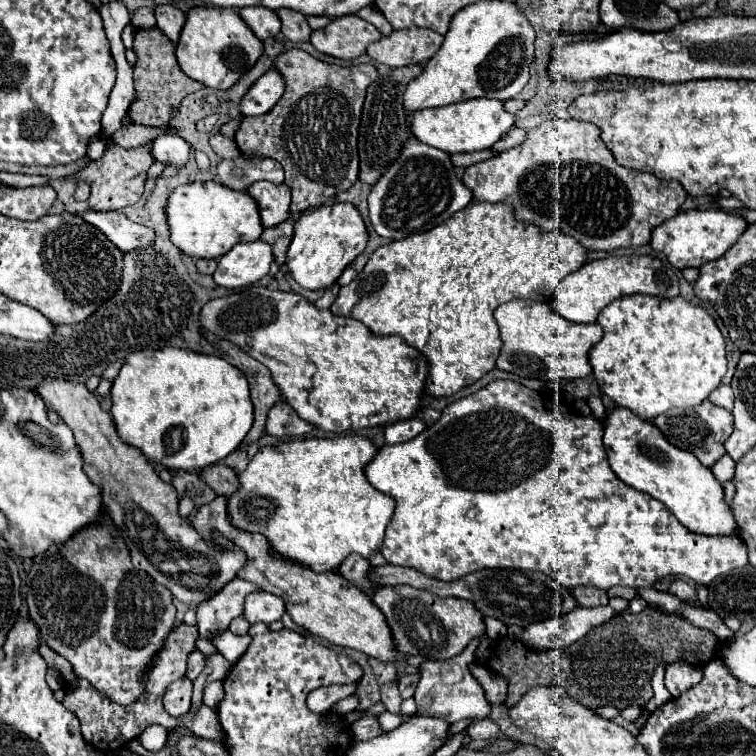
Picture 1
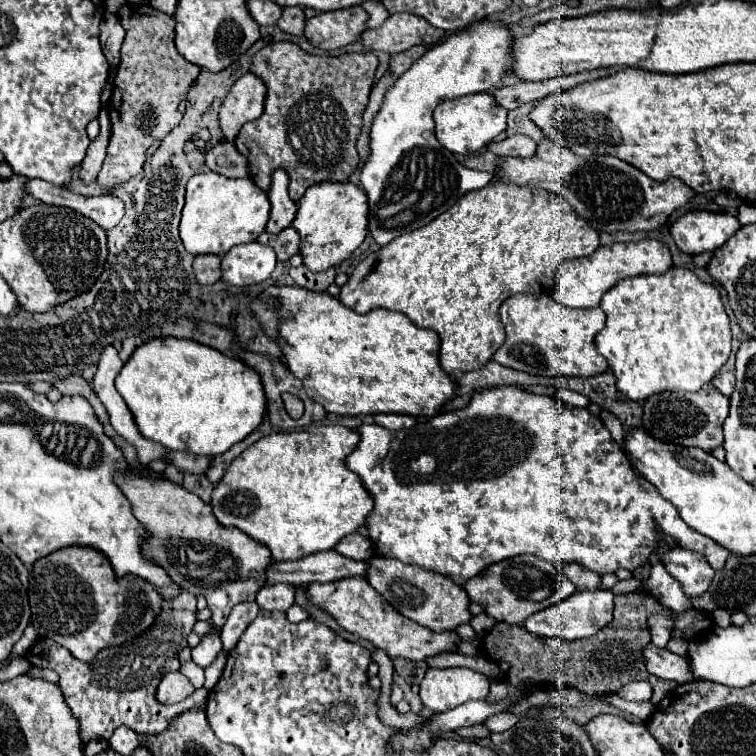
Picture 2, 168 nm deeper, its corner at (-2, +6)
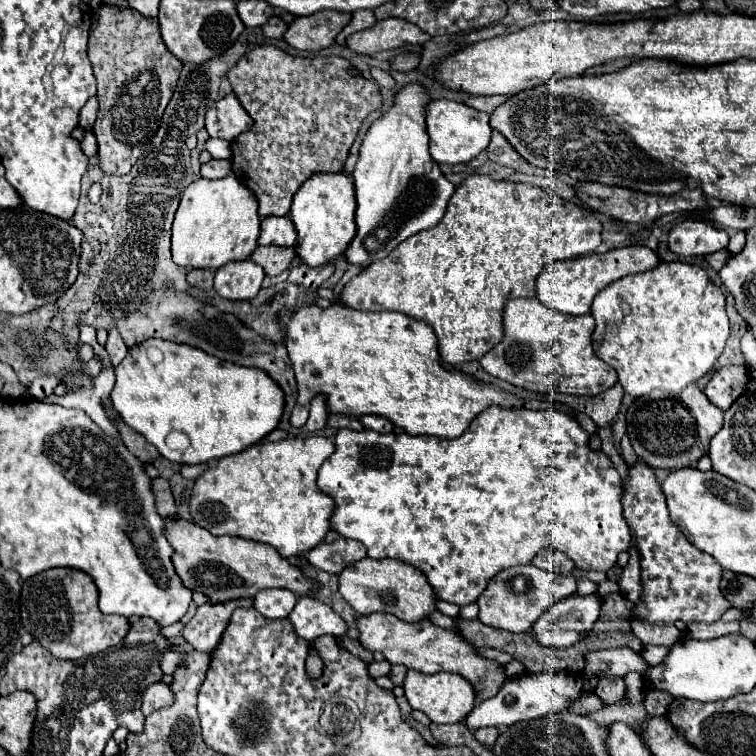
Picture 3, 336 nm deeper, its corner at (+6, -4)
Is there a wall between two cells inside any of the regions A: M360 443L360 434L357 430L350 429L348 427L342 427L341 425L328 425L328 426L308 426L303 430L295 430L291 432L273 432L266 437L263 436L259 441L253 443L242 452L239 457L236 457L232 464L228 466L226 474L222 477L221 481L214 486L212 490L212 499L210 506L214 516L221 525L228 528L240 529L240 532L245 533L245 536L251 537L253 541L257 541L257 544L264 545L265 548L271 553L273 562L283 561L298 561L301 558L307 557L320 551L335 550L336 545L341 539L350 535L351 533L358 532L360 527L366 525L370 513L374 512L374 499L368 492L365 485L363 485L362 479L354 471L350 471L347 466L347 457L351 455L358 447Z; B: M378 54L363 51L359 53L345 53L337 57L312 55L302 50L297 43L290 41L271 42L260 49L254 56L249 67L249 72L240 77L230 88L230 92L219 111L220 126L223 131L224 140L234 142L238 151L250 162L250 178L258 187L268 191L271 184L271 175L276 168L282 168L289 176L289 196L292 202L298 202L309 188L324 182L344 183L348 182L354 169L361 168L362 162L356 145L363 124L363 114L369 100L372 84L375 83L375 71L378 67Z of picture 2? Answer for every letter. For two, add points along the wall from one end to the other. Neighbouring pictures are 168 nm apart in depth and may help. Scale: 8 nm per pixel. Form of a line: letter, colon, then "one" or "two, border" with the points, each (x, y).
A: one
B: two, border (249, 72), (256, 74), (267, 90), (260, 116), (248, 120), (237, 131), (233, 141)

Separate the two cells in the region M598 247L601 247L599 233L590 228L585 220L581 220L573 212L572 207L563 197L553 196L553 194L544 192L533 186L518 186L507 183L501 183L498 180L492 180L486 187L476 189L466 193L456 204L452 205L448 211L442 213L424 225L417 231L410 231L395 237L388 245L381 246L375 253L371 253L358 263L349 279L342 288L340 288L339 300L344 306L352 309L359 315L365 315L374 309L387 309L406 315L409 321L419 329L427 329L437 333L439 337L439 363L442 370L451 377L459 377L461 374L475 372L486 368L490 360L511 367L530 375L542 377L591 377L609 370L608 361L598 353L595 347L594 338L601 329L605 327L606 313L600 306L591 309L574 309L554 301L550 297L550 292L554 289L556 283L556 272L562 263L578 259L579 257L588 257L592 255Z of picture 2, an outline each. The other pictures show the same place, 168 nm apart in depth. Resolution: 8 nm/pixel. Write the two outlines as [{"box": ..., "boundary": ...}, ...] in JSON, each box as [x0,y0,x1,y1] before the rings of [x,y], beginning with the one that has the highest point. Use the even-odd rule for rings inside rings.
[{"box":[338,179,601,378],"boundary":[[[494,179],[486,187],[466,193],[448,211],[445,211],[445,213],[442,213],[442,215],[439,215],[436,219],[424,225],[424,227],[420,227],[417,231],[410,231],[404,233],[404,235],[395,237],[388,245],[381,246],[381,249],[365,257],[353,270],[354,272],[349,276],[347,283],[340,288],[338,298],[344,306],[359,313],[359,315],[365,315],[365,313],[369,313],[374,309],[387,309],[406,315],[406,318],[409,321],[413,321],[414,325],[419,329],[436,332],[440,341],[440,366],[445,373],[456,378],[461,374],[486,368],[486,365],[492,360],[494,353],[502,347],[505,341],[505,330],[500,322],[499,309],[508,297],[520,293],[550,294],[552,289],[554,289],[554,283],[556,283],[556,272],[562,263],[578,259],[579,257],[588,257],[598,247],[601,247],[599,233],[595,229],[590,228],[585,220],[581,220],[580,217],[576,216],[572,207],[563,197],[553,196],[553,194],[544,192],[543,189],[537,187],[501,183]]]},{"box":[493,293,609,377],"boundary":[[[520,293],[508,297],[499,309],[500,322],[504,326],[505,341],[494,353],[493,361],[530,375],[542,377],[591,377],[609,370],[608,361],[598,353],[594,338],[605,327],[606,313],[600,306],[591,309],[574,309],[554,301],[549,294]]]}]

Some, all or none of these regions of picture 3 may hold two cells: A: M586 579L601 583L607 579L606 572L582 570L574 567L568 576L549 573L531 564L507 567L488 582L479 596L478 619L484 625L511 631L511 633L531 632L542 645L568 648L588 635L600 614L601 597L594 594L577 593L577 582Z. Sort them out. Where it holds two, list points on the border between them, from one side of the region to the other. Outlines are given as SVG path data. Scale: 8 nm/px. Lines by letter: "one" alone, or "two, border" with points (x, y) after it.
A: two, border (576, 592), (574, 591), (556, 600), (533, 623), (531, 631)

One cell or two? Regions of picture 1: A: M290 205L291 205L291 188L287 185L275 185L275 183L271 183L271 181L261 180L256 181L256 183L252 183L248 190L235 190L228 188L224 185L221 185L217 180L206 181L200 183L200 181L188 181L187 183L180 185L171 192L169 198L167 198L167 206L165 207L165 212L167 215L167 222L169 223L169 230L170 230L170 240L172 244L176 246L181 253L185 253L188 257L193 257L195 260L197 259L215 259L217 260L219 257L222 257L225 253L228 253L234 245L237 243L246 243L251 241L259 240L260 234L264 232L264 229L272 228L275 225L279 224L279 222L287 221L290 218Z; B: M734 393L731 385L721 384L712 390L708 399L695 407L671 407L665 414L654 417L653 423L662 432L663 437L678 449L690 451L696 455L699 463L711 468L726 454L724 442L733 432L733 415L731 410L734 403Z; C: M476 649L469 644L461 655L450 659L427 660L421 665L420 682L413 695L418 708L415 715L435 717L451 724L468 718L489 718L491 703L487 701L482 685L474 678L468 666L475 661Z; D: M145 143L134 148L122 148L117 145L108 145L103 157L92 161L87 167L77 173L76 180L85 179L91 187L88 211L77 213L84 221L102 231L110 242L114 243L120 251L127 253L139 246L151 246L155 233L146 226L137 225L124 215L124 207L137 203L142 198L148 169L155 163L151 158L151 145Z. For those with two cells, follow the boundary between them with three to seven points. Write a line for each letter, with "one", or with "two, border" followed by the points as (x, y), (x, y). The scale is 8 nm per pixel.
A: two, border (247, 190), (257, 204), (261, 224), (265, 228)
B: two, border (708, 399), (719, 405), (730, 410)
C: one
D: two, border (90, 209), (106, 210), (122, 210)

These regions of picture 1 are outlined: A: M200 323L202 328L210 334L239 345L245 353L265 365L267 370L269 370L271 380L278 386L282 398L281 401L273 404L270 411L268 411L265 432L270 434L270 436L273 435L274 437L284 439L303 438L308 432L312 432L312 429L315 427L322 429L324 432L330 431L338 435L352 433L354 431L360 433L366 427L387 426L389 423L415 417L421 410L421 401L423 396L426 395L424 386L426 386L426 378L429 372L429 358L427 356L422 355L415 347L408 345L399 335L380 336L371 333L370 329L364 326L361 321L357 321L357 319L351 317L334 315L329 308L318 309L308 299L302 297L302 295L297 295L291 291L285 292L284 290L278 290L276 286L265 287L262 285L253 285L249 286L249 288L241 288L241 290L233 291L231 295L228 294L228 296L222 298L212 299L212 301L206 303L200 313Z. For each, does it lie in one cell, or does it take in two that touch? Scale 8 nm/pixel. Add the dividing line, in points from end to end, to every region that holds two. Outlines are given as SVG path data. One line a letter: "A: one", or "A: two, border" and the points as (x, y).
A: two, border (282, 398), (300, 417), (316, 426)

